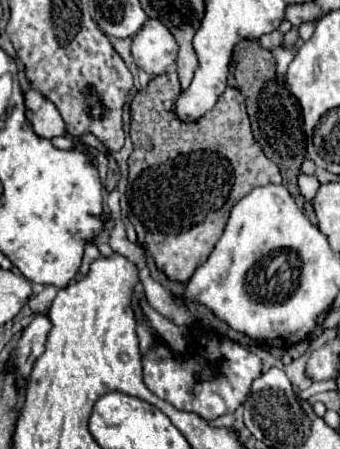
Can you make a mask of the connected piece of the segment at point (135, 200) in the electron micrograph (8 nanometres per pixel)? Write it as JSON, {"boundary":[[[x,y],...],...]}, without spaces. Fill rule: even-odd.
{"boundary":[[[173,68],[165,74],[153,76],[149,84],[135,94],[131,102],[131,140],[135,150],[129,156],[127,198],[135,228],[139,236],[143,234],[139,242],[145,246],[155,266],[169,280],[185,284],[209,258],[215,242],[223,234],[231,208],[261,184],[281,184],[281,174],[253,140],[249,116],[245,112],[245,98],[237,88],[227,88],[215,108],[193,122],[183,122],[175,114],[173,104],[179,94],[181,86]]]}

